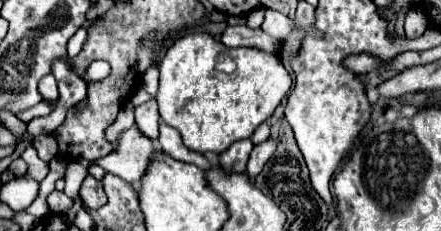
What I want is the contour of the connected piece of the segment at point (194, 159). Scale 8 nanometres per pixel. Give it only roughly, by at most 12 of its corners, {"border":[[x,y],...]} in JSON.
{"border":[[161,124],[159,146],[171,158],[209,170],[199,152],[185,148],[179,132]]}

